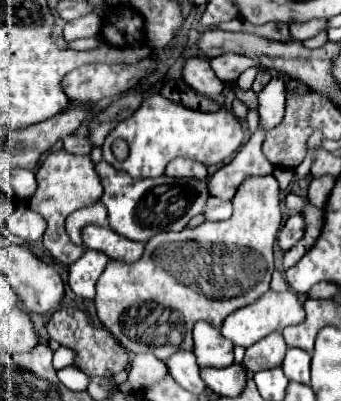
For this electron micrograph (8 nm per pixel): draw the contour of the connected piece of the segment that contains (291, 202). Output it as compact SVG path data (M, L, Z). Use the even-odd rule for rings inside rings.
M289 193L288 197L284 199L284 210L300 214L307 202L307 197Z

